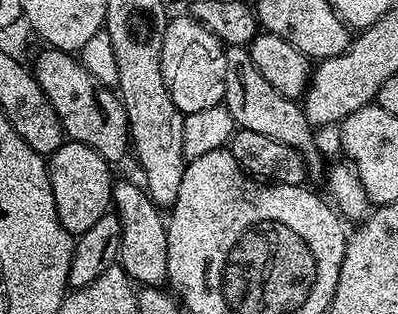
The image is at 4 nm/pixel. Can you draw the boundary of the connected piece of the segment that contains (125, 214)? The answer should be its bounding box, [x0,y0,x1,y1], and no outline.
[111,181,169,287]

